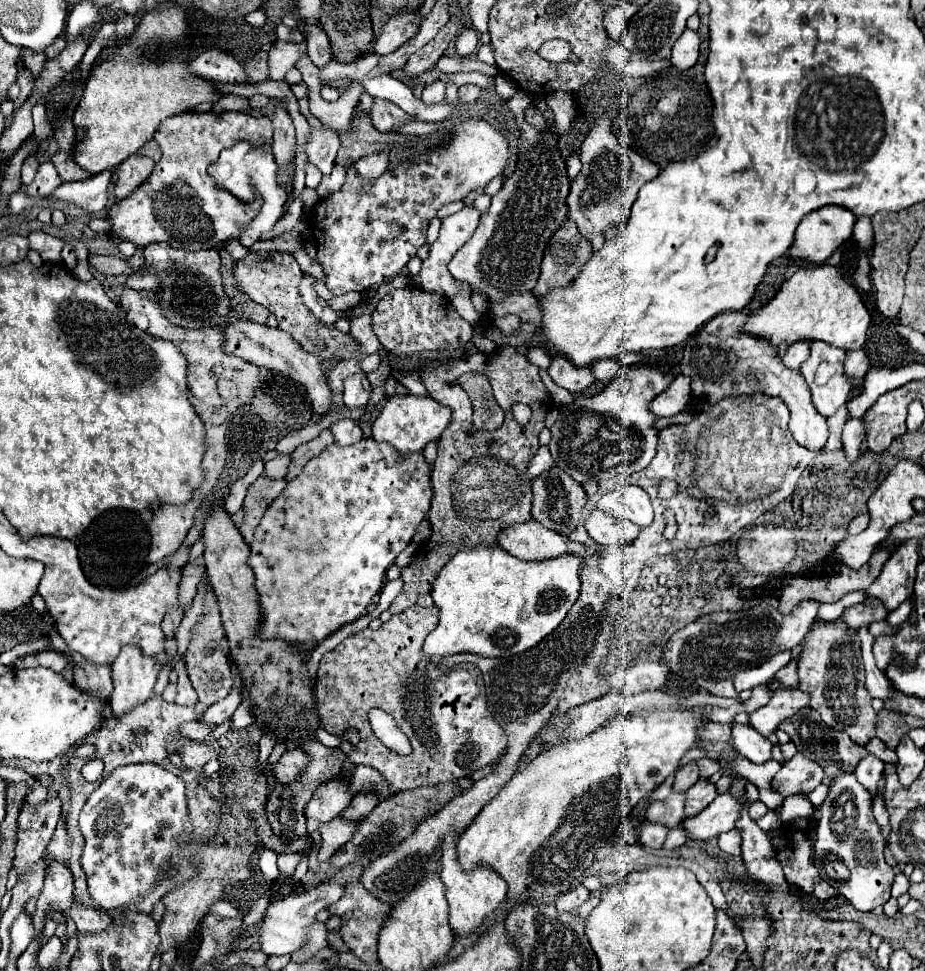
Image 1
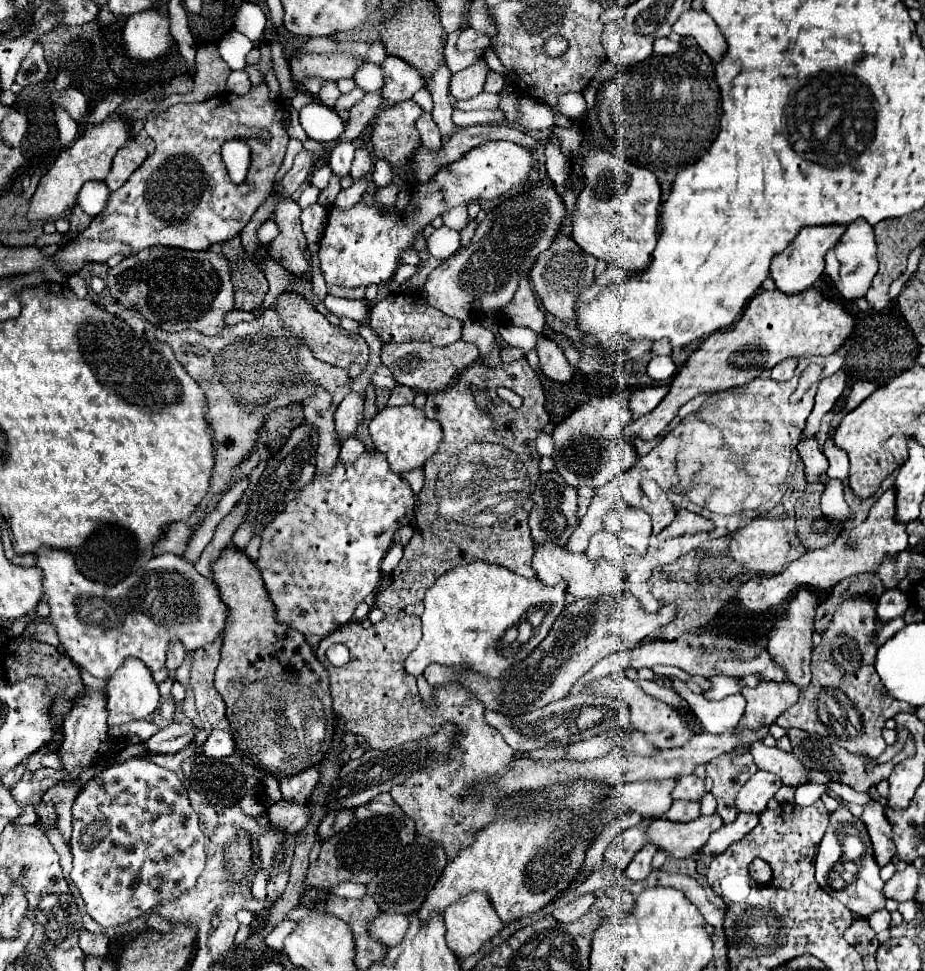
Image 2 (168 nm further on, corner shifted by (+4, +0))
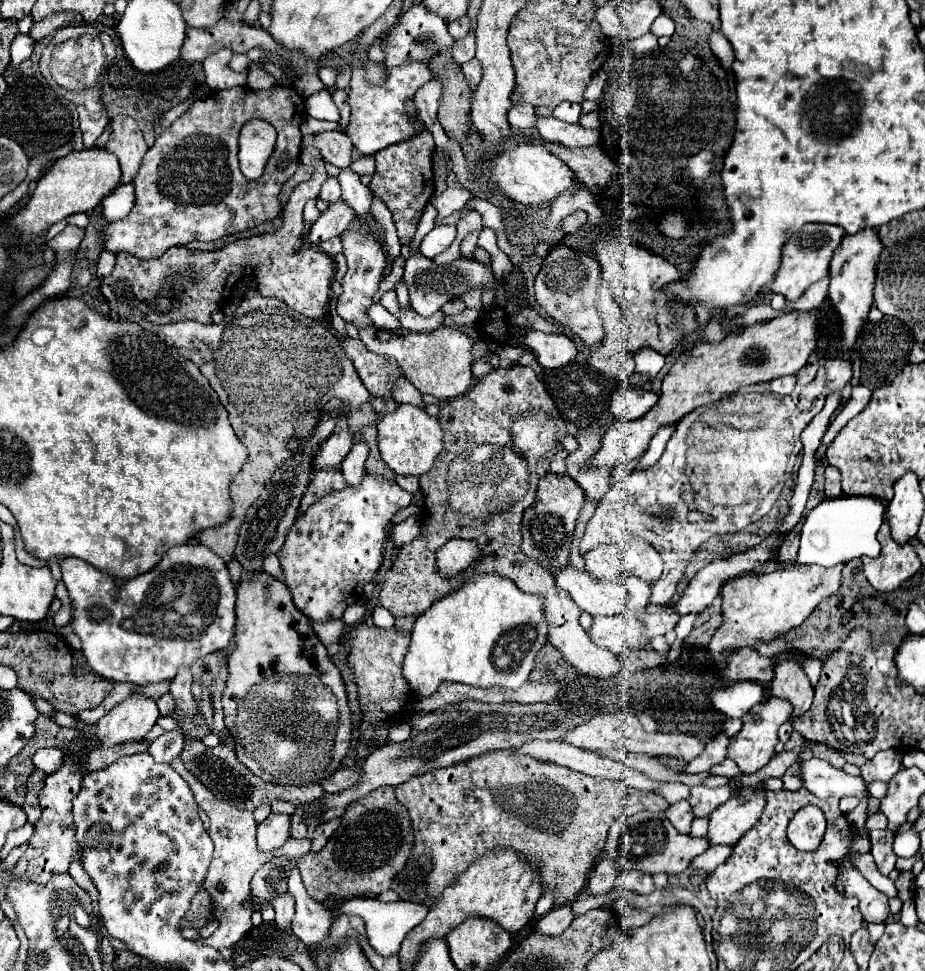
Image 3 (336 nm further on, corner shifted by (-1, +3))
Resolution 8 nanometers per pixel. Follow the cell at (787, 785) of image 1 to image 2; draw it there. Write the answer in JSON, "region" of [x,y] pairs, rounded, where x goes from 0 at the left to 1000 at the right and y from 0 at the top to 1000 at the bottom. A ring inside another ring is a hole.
{"region":[[[818,794],[797,817],[795,831],[799,837],[823,837],[829,825],[846,811],[844,802],[829,794]]]}

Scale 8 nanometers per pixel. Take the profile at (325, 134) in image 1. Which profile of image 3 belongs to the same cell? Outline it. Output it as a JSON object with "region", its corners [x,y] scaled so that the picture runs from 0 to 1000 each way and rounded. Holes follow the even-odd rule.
{"region":[[[355,181],[352,187],[348,189],[346,204],[352,206],[352,208],[357,208],[357,210],[361,210],[361,208],[368,206],[368,189],[365,189],[365,185],[361,181]]]}

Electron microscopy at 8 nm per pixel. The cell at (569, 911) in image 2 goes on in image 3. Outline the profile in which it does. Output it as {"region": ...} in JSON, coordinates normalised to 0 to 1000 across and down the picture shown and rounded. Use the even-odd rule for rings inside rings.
{"region":[[[601,933],[597,935],[590,943],[586,943],[579,952],[582,960],[586,962],[595,962],[595,964],[603,964],[608,962],[621,947],[621,939],[618,933]]]}

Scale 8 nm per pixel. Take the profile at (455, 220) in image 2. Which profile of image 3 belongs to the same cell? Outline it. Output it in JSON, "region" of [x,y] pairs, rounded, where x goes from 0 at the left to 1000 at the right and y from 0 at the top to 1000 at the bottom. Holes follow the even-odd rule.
{"region":[[[512,204],[508,210],[512,212],[512,216],[517,216],[521,220],[523,233],[530,233],[530,235],[536,233],[538,247],[545,247],[545,233],[543,233],[543,218],[541,218],[541,214],[536,214],[534,210],[530,210],[525,206],[519,206],[519,204]]]}

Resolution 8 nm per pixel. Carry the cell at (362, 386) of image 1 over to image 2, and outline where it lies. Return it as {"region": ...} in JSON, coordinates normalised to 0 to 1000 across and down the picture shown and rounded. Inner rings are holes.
{"region":[[[377,405],[362,423],[362,442],[369,454],[384,448],[388,434],[392,432],[392,409],[388,405]]]}

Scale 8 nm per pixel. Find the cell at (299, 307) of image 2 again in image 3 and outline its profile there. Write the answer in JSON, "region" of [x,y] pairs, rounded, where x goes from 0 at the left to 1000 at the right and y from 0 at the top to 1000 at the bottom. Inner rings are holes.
{"region":[[[365,344],[363,348],[368,350],[374,367],[381,371],[387,387],[391,389],[400,406],[419,410],[428,387],[435,385],[430,375],[424,369],[400,363],[387,348],[378,348],[376,344]]]}

